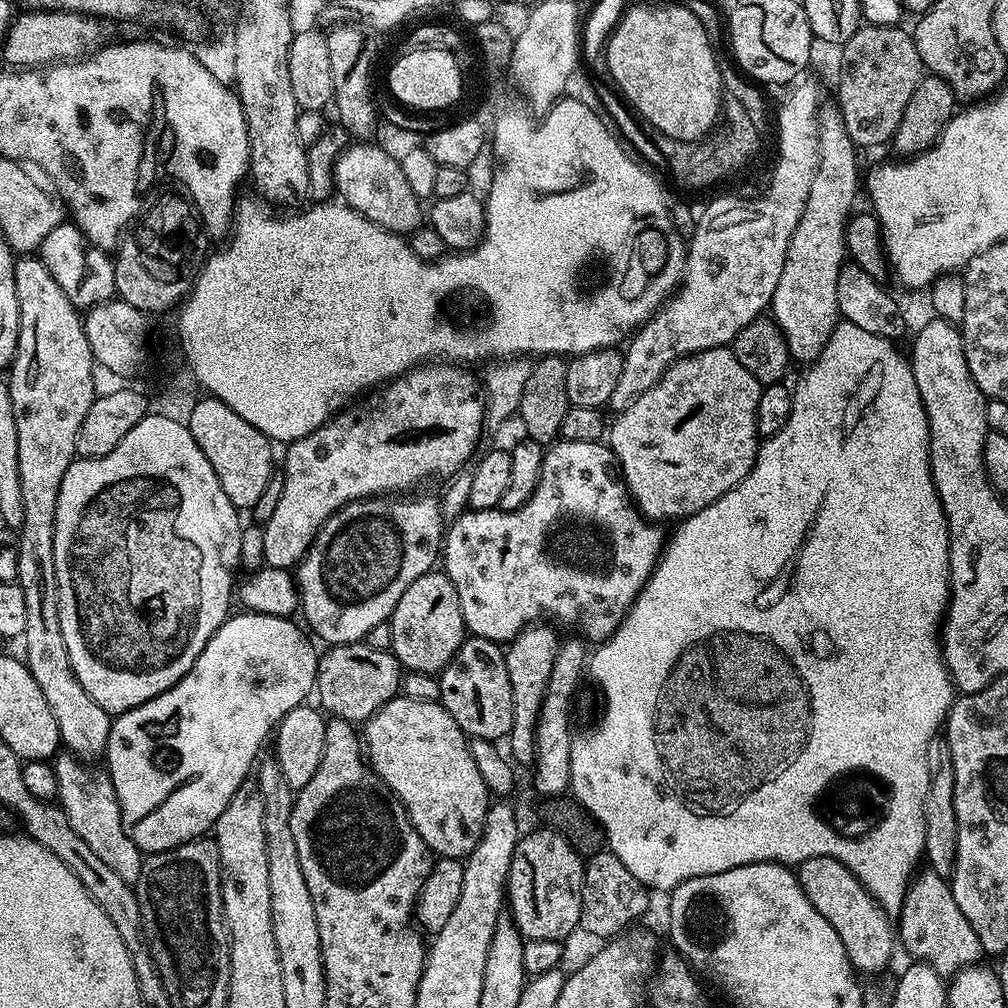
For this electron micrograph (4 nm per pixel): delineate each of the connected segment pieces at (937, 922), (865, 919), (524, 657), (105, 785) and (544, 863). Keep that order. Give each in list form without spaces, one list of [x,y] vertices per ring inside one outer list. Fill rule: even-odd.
[[[930,870],[922,872],[909,883],[908,893],[900,907],[898,940],[904,943],[913,961],[929,964],[940,976],[951,978],[963,968],[977,963],[985,955],[985,950],[978,942],[978,934],[974,934],[974,926],[970,926],[966,914],[958,910],[951,883]]]
[[[815,856],[801,860],[795,869],[797,880],[800,882],[801,890],[810,898],[814,910],[834,926],[838,938],[842,938],[842,946],[848,955],[848,961],[852,963],[857,973],[880,972],[892,960],[892,940],[894,944],[894,924],[890,921],[889,913],[881,908],[880,903],[862,886],[862,882],[849,870],[838,858],[833,856]]]
[[[548,622],[529,624],[516,637],[507,641],[504,648],[506,674],[510,674],[510,690],[514,718],[512,730],[506,737],[506,745],[512,751],[511,759],[517,765],[535,765],[536,762],[536,727],[538,714],[542,710],[542,698],[546,694],[546,682],[550,682],[550,670],[554,670],[554,658],[558,647],[557,629]]]
[[[64,750],[55,757],[54,767],[58,774],[58,803],[66,818],[70,818],[70,826],[82,839],[122,878],[127,884],[135,885],[140,866],[142,853],[140,847],[126,834],[124,823],[120,817],[120,803],[112,785],[111,776],[103,771],[95,772],[95,767],[85,761],[76,759],[71,752]]]
[[[537,827],[537,832],[521,835],[516,841],[506,885],[506,904],[516,929],[525,941],[567,941],[567,936],[580,927],[585,861],[551,828]]]

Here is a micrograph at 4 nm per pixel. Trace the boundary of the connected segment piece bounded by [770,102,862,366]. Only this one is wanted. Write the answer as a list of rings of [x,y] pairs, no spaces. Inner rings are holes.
[[[825,103],[816,118],[815,137],[820,141],[820,161],[814,174],[814,182],[810,182],[810,198],[806,198],[806,210],[802,210],[802,218],[790,238],[790,246],[786,250],[786,262],[782,266],[782,278],[778,278],[778,286],[774,286],[774,294],[770,305],[771,319],[784,331],[789,357],[793,361],[801,360],[807,366],[818,359],[830,334],[836,329],[841,319],[838,306],[838,278],[841,268],[846,263],[845,228],[849,217],[853,215],[852,203],[856,200],[856,183],[861,183],[862,176],[856,173],[857,145],[852,143],[850,134],[846,134],[846,126],[842,122],[842,114],[835,103]]]

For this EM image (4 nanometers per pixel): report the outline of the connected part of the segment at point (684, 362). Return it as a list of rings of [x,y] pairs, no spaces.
[[[731,347],[702,350],[673,362],[653,388],[619,413],[613,424],[611,421],[606,440],[641,516],[653,522],[679,522],[698,514],[698,510],[706,510],[747,478],[756,464],[756,411],[761,387],[754,374],[738,362]]]

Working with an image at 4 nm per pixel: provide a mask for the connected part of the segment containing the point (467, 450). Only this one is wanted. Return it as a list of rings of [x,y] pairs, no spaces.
[[[425,362],[413,366],[341,408],[310,435],[291,441],[282,465],[282,498],[278,498],[274,514],[270,514],[263,525],[265,565],[295,569],[314,542],[316,531],[332,517],[332,513],[350,502],[381,494],[408,494],[416,490],[411,488],[418,487],[431,476],[451,478],[461,471],[467,465],[464,463],[475,454],[480,435],[486,432],[486,400],[482,395],[482,380],[472,371],[471,367],[456,362]]]

